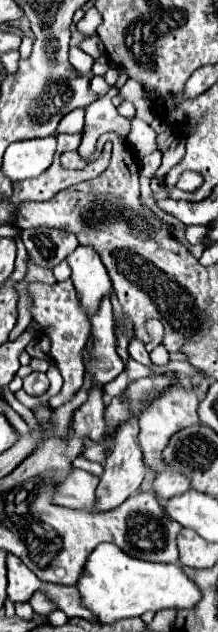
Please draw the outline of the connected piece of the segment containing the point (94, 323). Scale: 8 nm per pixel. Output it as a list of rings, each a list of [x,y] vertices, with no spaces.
[[[109,298],[103,300],[99,312],[91,318],[91,328],[95,332],[95,360],[91,364],[91,370],[97,376],[95,380],[101,380],[101,384],[107,384],[121,374],[123,360],[119,360],[119,354],[117,354],[117,338],[113,328],[103,322],[113,322]]]

